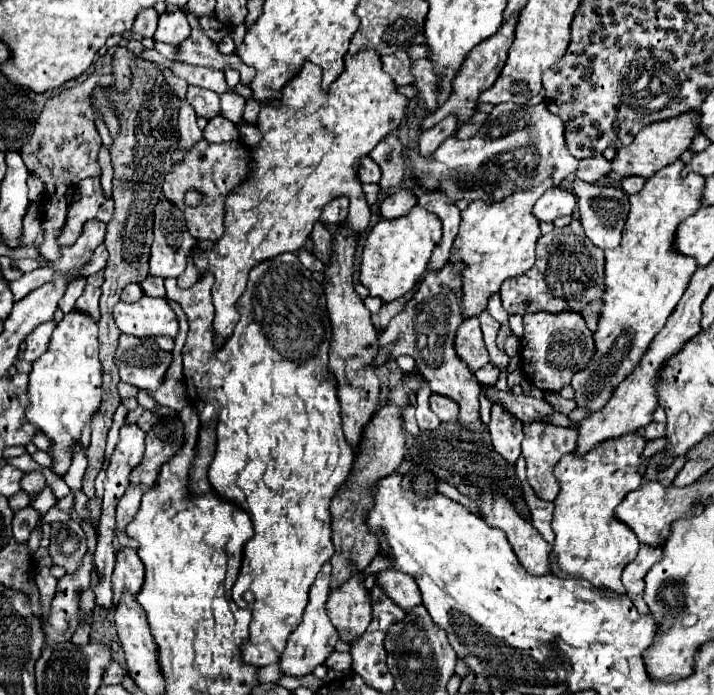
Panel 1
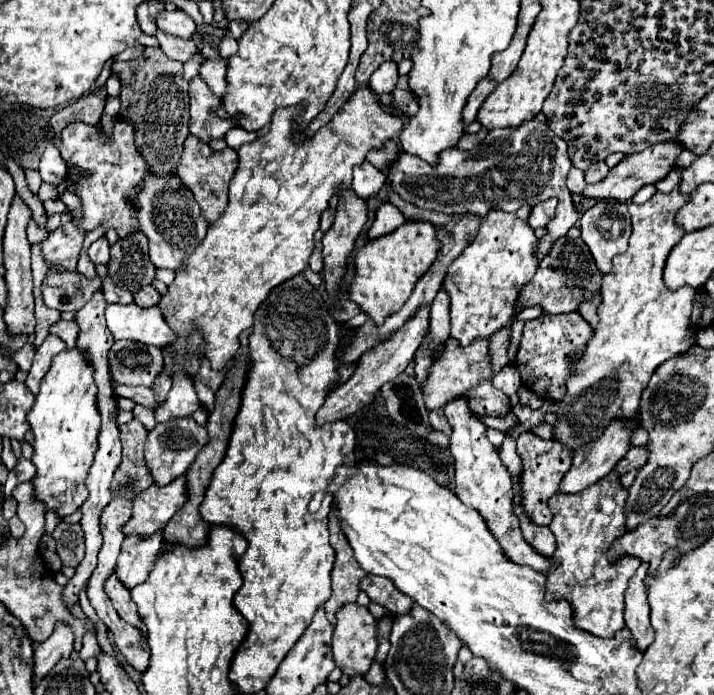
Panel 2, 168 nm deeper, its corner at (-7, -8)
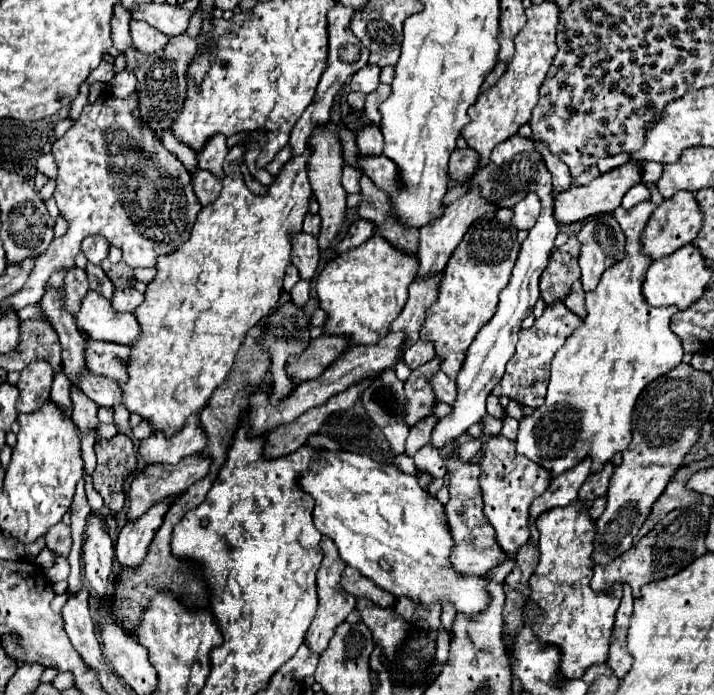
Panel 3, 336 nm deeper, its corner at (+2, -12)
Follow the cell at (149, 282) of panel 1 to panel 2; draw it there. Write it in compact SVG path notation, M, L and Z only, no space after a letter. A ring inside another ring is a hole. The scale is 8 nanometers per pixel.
M146 286L134 292L134 304L138 306L156 306L158 300L160 300L160 294L152 286Z

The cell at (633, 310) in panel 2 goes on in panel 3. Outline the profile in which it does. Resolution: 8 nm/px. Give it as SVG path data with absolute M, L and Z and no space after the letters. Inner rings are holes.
M645 200L631 210L625 210L619 206L613 216L619 222L627 242L625 242L625 258L607 268L601 276L599 286L589 292L587 298L587 318L583 320L581 328L577 328L567 342L557 350L557 354L551 360L551 378L547 386L547 396L545 404L539 406L531 416L525 416L523 422L519 424L519 434L517 434L517 452L527 456L529 460L549 468L553 476L573 468L577 462L583 458L593 460L591 472L601 470L601 466L613 458L615 452L621 452L629 444L631 436L631 412L637 396L657 376L667 374L675 366L681 364L683 360L683 346L681 340L675 336L671 330L671 316L677 312L677 306L649 306L645 296L643 296L643 280L645 272L651 266L651 258L643 254L643 242L641 242L641 232L645 230L647 220L651 218L653 210L657 204L651 200Z

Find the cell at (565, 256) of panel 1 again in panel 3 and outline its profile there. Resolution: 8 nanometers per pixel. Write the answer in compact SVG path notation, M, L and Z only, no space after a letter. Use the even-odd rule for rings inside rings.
M571 236L565 246L553 248L549 266L541 274L541 298L547 306L553 306L557 300L565 300L573 282L581 278L577 256L579 256L579 240Z

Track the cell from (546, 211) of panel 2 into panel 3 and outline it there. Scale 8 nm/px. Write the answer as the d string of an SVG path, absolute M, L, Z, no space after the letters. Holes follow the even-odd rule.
M527 194L525 200L521 200L519 204L513 206L513 220L511 224L517 228L517 230L531 230L539 218L539 212L541 212L541 200L537 194Z

